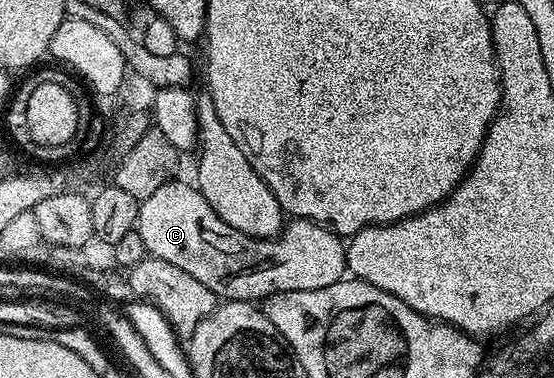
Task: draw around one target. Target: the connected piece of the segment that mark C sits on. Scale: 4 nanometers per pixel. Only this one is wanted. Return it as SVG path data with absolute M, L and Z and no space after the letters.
M181 180L161 186L150 200L140 203L137 230L150 255L181 266L201 286L209 286L220 301L262 302L266 296L285 290L321 290L321 286L333 286L333 282L344 279L347 249L327 225L291 218L278 236L258 240L233 230L205 202L194 183L182 184Z

